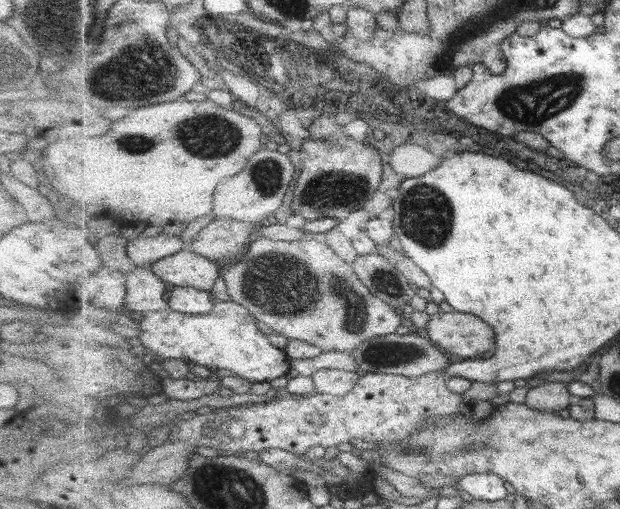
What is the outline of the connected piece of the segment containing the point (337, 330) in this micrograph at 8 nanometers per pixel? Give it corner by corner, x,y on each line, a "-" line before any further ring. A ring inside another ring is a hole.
254,238
244,259
223,271
230,300
247,307
250,314
275,334
288,340
301,340
322,348
324,352
341,351
351,353
359,344
375,337
395,334
403,324
400,311
389,306
376,296
354,271
354,266
338,256
323,242
273,241
269,238

